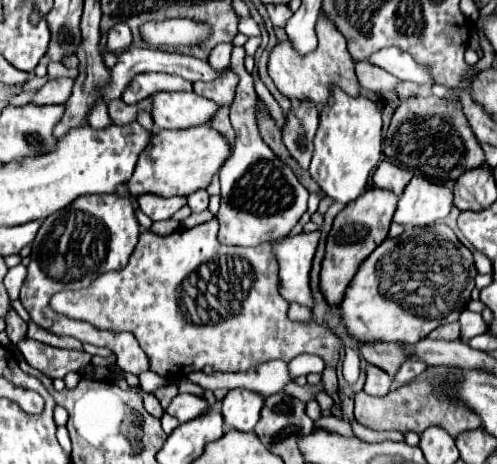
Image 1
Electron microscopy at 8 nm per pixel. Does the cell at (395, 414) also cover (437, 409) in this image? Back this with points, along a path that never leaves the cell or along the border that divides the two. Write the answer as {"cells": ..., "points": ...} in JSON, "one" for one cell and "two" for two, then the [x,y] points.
{"cells":"one","points":[[416,416]]}

